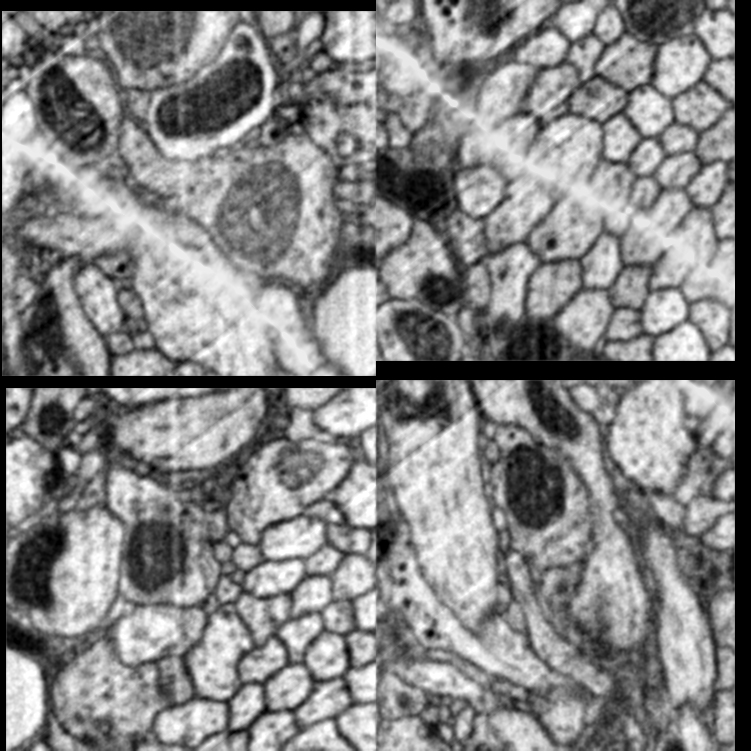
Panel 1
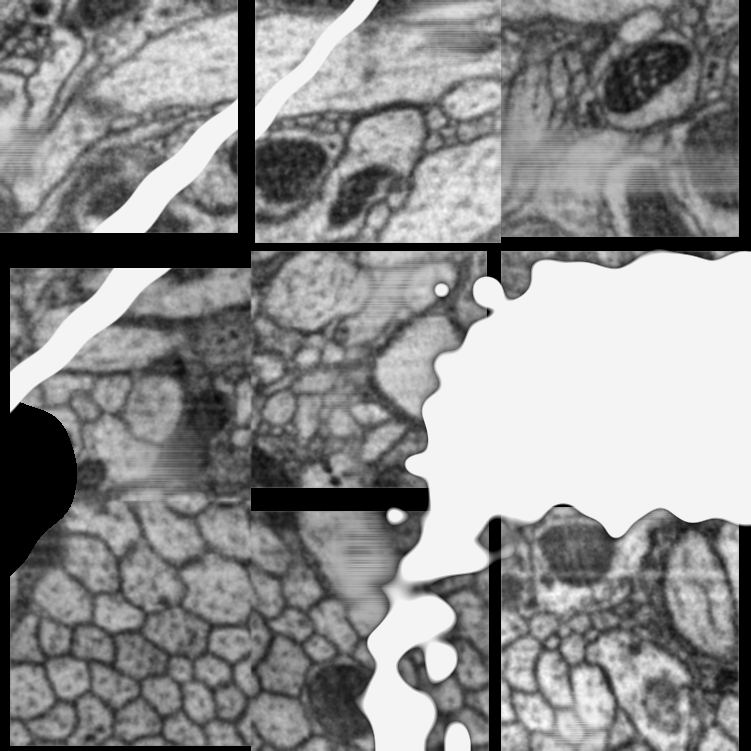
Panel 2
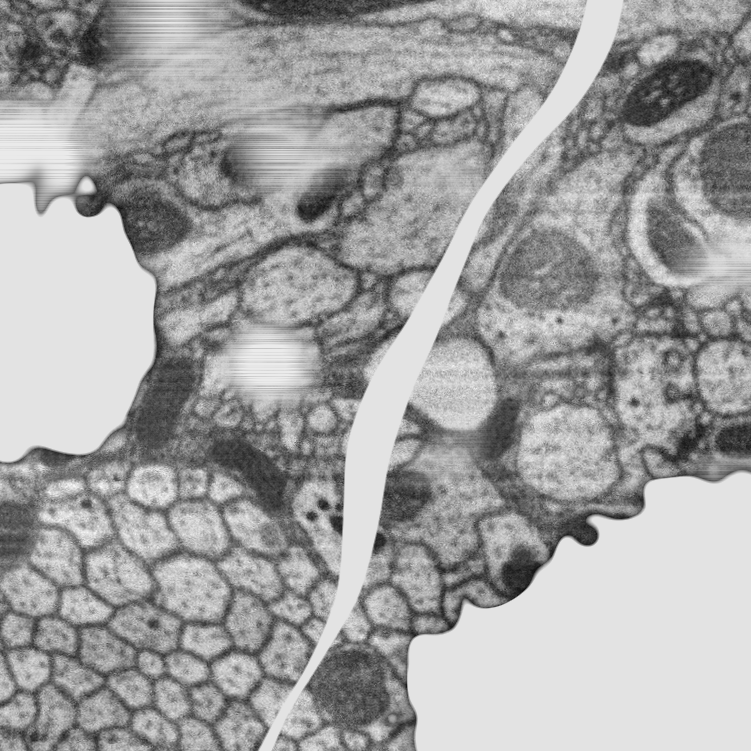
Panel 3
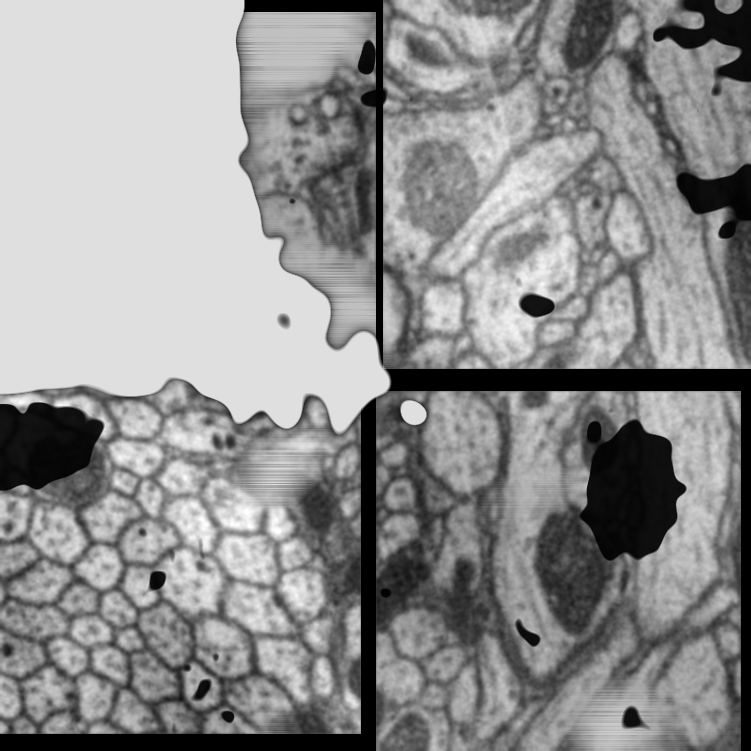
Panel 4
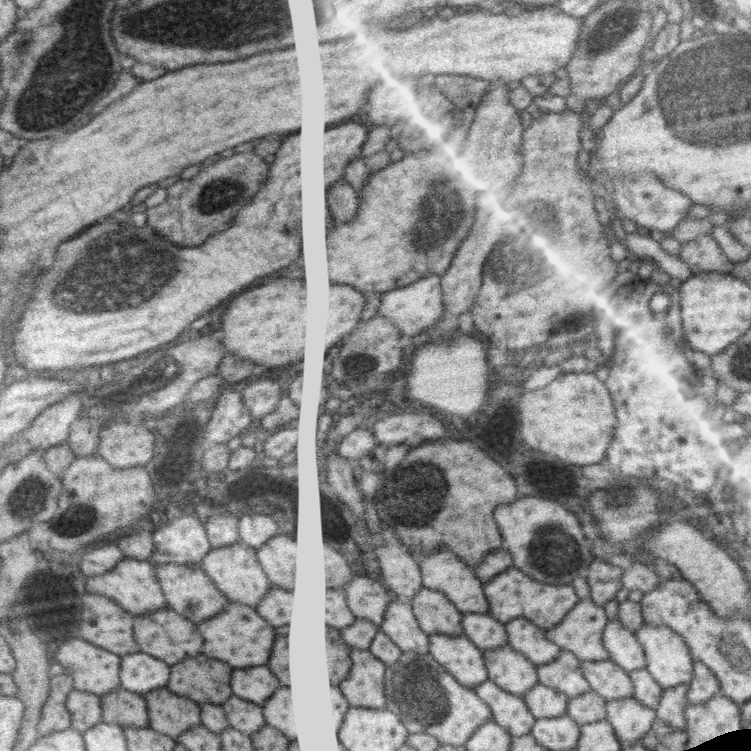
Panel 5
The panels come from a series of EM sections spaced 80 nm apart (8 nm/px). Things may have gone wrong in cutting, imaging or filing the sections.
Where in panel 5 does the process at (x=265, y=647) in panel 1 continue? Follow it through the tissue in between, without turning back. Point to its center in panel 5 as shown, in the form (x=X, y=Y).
(x=523, y=635)

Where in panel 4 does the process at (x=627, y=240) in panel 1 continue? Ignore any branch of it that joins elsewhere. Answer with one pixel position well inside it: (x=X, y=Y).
(x=151, y=681)

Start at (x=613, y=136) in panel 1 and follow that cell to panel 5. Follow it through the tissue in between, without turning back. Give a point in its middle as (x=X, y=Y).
(x=256, y=684)

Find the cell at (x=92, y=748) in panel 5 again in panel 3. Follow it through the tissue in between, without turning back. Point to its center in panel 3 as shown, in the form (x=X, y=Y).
(x=31, y=668)

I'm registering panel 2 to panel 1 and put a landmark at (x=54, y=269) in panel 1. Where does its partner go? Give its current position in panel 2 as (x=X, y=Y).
(x=501, y=46)

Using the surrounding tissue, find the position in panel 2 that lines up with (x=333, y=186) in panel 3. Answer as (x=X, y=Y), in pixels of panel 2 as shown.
(x=359, y=193)

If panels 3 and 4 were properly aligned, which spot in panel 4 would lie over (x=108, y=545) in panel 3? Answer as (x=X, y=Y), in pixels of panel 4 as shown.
(x=258, y=648)

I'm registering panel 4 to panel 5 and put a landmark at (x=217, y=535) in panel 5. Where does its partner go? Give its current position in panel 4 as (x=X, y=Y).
(x=288, y=561)

